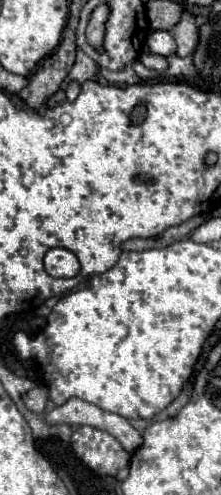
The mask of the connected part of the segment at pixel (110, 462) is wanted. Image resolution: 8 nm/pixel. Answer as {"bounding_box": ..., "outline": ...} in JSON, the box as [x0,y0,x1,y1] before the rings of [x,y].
{"bounding_box":[71,427,129,475],"outline":[[[77,427],[71,435],[75,455],[97,475],[117,475],[121,467],[129,465],[129,453],[119,441],[95,427]]]}

